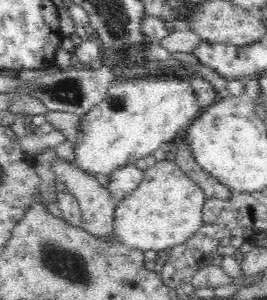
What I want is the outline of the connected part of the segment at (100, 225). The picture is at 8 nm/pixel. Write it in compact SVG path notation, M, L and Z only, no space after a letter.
M55 156L51 170L56 182L63 182L78 199L82 209L80 227L104 239L113 234L117 205L97 178L58 156Z

